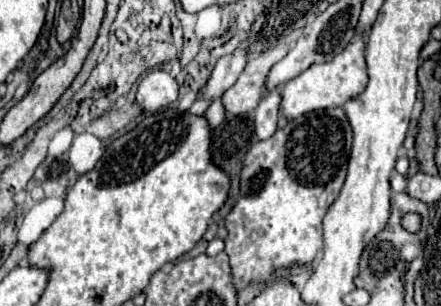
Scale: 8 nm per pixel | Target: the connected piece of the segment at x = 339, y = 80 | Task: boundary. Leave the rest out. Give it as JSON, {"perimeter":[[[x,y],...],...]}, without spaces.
{"perimeter":[[[354,37],[350,45],[338,53],[330,63],[320,63],[320,65],[310,65],[304,73],[288,81],[282,89],[282,107],[280,115],[286,115],[288,119],[300,117],[310,111],[318,109],[330,109],[330,107],[342,107],[348,99],[358,97],[364,93],[364,85],[368,85],[368,75],[366,75],[366,63],[364,63],[364,37]]]}

